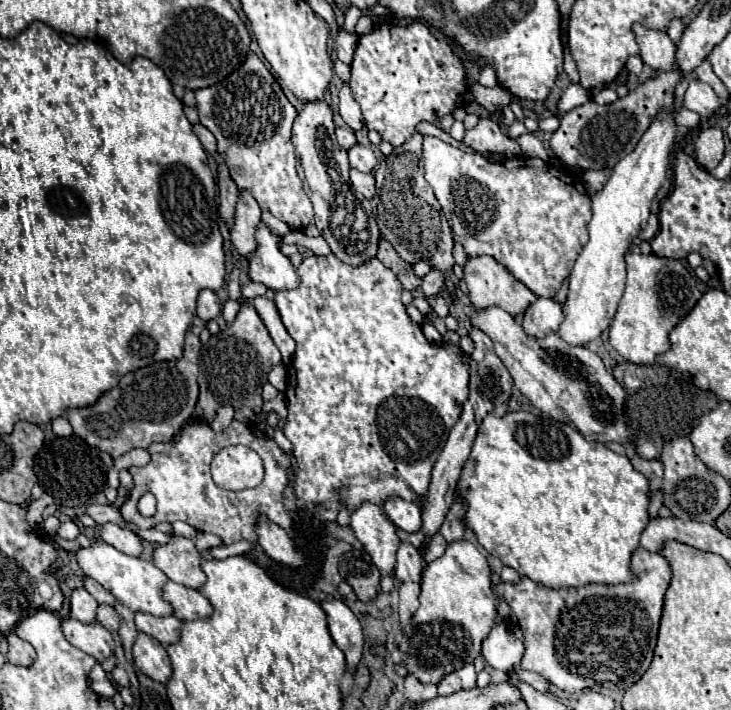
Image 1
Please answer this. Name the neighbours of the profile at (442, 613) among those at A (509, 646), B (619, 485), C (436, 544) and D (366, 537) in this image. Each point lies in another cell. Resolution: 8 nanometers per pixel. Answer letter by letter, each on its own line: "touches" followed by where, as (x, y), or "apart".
A: touches (485, 637)
B: touches (481, 547)
C: touches (438, 556)
D: apart

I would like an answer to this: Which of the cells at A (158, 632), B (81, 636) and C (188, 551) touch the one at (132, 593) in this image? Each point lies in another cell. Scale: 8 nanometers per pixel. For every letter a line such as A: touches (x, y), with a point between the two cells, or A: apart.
A: touches (153, 614)
B: apart
C: touches (160, 570)

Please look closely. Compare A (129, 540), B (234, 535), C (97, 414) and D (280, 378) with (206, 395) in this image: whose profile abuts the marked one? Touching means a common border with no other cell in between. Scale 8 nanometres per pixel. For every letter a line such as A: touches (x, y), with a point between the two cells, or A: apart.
A: apart
B: touches (202, 418)
C: touches (196, 379)
D: touches (271, 369)

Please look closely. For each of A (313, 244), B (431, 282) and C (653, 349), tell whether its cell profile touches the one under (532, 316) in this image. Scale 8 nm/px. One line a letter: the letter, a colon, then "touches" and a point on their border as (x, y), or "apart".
A: apart
B: apart
C: apart

